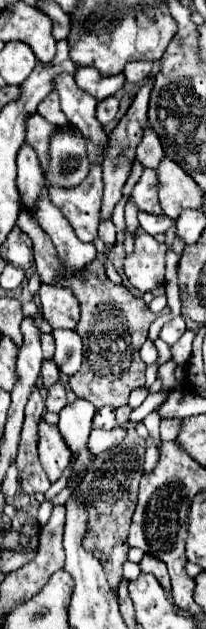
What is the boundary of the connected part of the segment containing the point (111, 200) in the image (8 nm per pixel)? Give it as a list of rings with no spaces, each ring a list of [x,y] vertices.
[[[154,74],[146,80],[146,84],[140,88],[140,92],[136,94],[132,106],[128,108],[126,116],[118,122],[118,126],[112,130],[110,134],[110,150],[106,152],[106,158],[104,158],[104,198],[102,198],[102,220],[108,220],[112,218],[112,212],[114,212],[114,206],[120,202],[122,198],[122,188],[128,180],[128,172],[130,172],[130,164],[134,160],[134,142],[138,142],[138,134],[142,134],[142,122],[146,122],[146,110],[148,110],[148,96],[150,96],[150,86],[154,84],[152,82]]]

